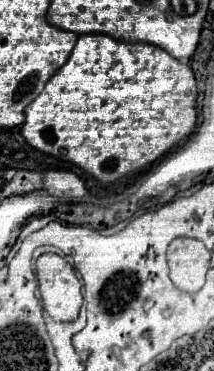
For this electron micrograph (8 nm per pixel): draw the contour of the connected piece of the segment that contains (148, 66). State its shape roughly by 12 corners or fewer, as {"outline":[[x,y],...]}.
{"outline":[[82,34],[26,106],[40,152],[116,182],[196,128],[190,64]]}

